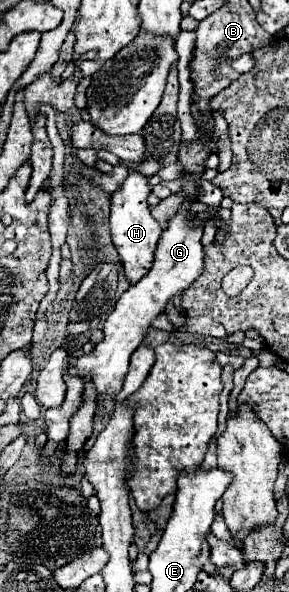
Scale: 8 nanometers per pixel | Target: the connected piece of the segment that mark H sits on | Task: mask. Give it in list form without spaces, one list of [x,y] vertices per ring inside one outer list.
[[[129,167],[127,179],[111,195],[111,239],[121,257],[129,283],[135,283],[137,279],[141,279],[141,275],[145,275],[145,271],[149,271],[149,263],[153,263],[153,247],[157,245],[157,239],[163,231],[159,221],[151,215],[151,207],[147,203],[149,193],[149,179],[137,169]]]

